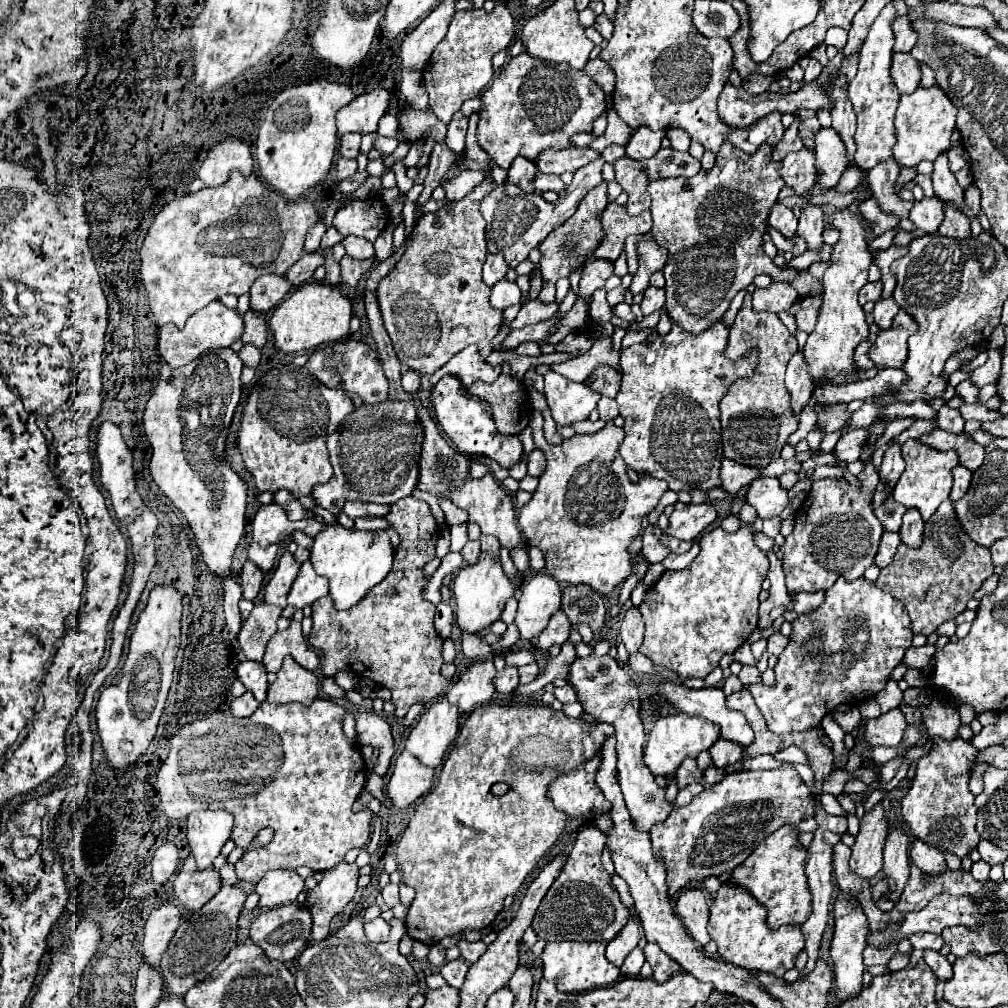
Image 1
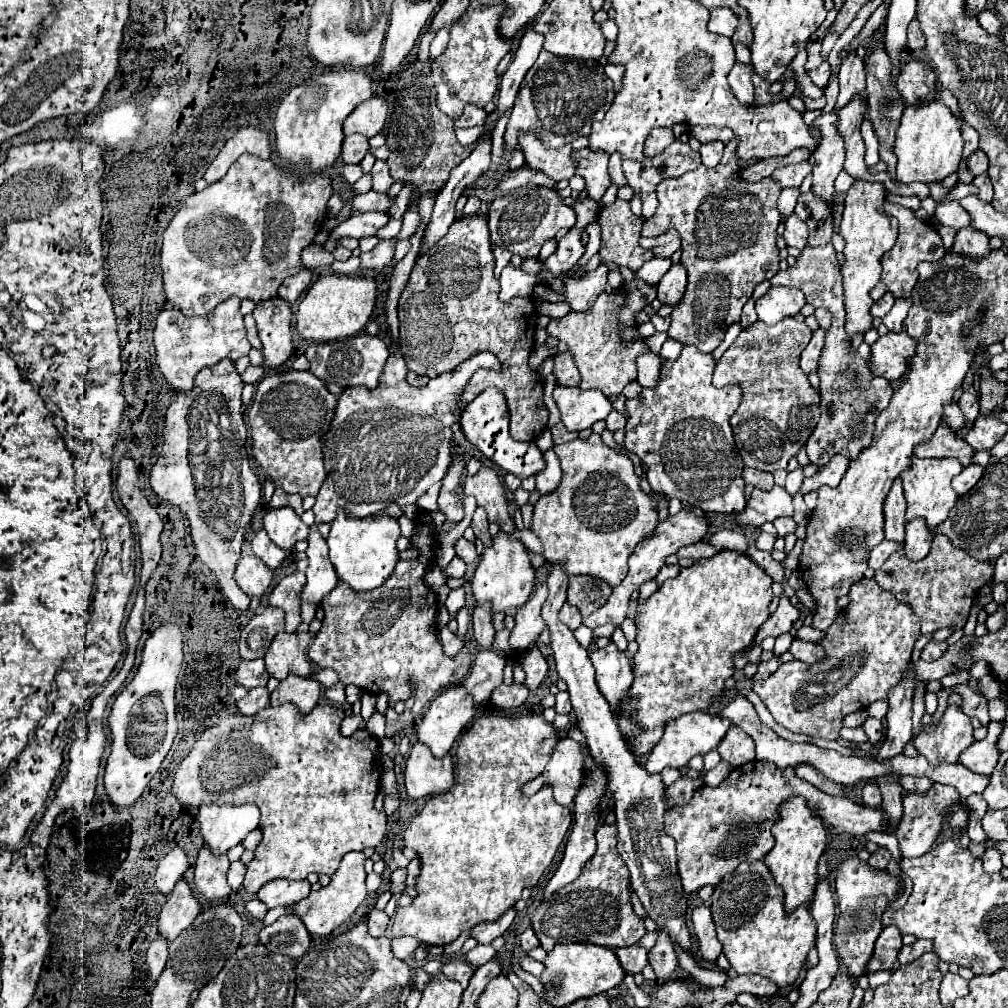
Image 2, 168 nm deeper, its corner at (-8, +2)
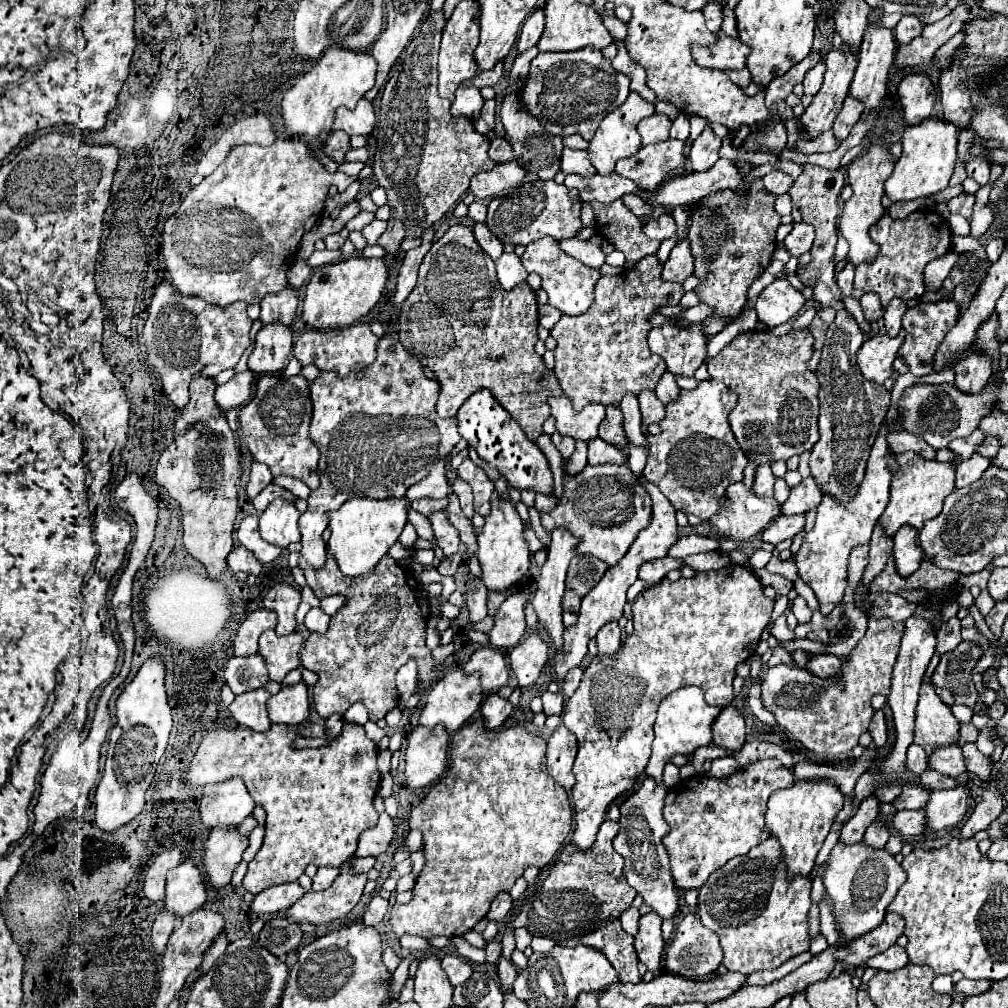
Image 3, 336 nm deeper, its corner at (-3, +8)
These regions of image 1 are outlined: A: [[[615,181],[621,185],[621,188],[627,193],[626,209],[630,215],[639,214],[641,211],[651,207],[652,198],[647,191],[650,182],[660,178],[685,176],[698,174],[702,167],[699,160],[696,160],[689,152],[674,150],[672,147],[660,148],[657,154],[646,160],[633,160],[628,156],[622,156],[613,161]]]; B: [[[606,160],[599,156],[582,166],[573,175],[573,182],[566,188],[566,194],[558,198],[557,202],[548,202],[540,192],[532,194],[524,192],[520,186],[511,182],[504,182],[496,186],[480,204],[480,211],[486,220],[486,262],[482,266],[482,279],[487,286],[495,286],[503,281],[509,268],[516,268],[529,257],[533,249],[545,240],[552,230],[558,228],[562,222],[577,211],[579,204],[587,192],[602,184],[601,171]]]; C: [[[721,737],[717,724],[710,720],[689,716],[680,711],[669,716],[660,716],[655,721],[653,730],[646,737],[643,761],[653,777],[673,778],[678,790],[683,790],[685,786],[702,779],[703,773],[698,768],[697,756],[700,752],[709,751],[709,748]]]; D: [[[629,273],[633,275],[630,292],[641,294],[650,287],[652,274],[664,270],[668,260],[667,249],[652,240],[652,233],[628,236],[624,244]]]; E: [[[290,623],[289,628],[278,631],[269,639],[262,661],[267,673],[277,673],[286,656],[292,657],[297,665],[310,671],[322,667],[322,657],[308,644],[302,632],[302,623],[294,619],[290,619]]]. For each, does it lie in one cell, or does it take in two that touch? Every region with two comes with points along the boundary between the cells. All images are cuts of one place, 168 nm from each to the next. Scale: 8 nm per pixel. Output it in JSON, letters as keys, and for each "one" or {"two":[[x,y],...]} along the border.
{"A":"one","B":{"two":[[488,253],[499,252],[510,267]]},"C":{"two":[[695,759],[688,757],[674,772],[673,777]]},"D":{"two":[[651,240],[642,240],[637,245],[638,264],[634,275]]},"E":"one"}

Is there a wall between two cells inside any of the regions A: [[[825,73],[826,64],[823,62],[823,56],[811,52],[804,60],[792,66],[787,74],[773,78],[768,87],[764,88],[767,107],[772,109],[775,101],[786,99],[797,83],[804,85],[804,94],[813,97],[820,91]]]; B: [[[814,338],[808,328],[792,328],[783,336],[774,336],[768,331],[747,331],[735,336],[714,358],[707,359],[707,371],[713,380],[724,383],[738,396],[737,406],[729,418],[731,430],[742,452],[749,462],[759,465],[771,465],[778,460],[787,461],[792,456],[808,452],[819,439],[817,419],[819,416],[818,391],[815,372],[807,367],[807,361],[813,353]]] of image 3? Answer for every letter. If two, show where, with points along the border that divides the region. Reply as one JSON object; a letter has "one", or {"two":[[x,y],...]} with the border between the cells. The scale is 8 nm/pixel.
{"A":{"two":[[822,58],[803,75],[801,83]]},"B":"one"}

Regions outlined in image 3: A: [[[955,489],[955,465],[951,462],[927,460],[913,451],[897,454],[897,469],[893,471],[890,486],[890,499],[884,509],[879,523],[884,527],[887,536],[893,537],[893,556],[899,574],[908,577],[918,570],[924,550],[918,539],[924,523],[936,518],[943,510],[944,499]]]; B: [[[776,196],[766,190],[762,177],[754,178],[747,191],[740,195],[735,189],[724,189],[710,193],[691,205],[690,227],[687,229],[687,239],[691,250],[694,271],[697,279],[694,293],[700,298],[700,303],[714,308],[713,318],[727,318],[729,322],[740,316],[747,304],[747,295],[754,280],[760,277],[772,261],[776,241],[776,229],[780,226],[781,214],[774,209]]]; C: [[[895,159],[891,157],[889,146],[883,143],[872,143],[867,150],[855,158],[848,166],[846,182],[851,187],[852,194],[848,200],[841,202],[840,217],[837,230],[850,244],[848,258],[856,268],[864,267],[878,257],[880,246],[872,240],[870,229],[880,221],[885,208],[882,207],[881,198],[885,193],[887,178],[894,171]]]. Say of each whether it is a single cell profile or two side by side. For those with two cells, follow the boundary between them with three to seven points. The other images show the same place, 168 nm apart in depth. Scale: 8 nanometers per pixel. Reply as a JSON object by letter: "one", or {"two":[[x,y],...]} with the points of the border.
{"A":{"two":[[918,531],[911,525],[905,524],[893,536]]},"B":"one","C":"one"}

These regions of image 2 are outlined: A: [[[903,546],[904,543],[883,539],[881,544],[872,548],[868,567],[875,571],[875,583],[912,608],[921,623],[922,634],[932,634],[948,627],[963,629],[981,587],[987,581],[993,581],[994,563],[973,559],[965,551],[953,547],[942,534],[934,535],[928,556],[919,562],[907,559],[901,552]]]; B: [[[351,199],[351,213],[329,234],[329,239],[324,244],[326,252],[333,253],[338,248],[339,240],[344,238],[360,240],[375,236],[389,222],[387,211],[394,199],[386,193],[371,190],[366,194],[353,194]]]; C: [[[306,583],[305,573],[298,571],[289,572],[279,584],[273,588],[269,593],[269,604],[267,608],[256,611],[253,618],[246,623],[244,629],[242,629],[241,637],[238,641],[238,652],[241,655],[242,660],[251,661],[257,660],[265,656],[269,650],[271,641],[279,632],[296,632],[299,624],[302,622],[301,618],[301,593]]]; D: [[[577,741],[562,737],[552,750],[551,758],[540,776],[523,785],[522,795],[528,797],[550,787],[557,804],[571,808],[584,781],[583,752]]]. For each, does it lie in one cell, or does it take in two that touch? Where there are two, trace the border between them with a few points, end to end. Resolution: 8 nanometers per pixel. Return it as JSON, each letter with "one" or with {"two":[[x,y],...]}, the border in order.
{"A":{"two":[[900,550],[898,548],[874,570]]},"B":{"two":[[386,213],[370,210],[358,212],[348,217]]},"C":{"two":[[270,606],[273,605],[282,610],[284,630]]},"D":"one"}

